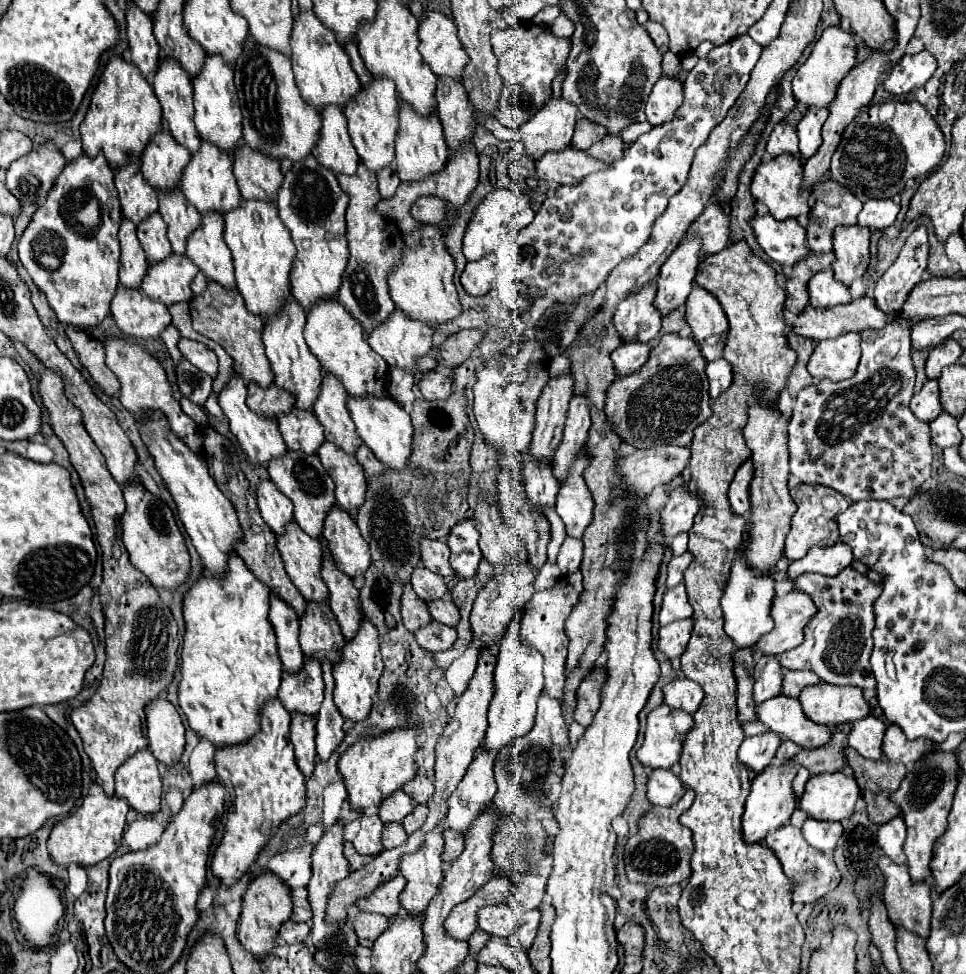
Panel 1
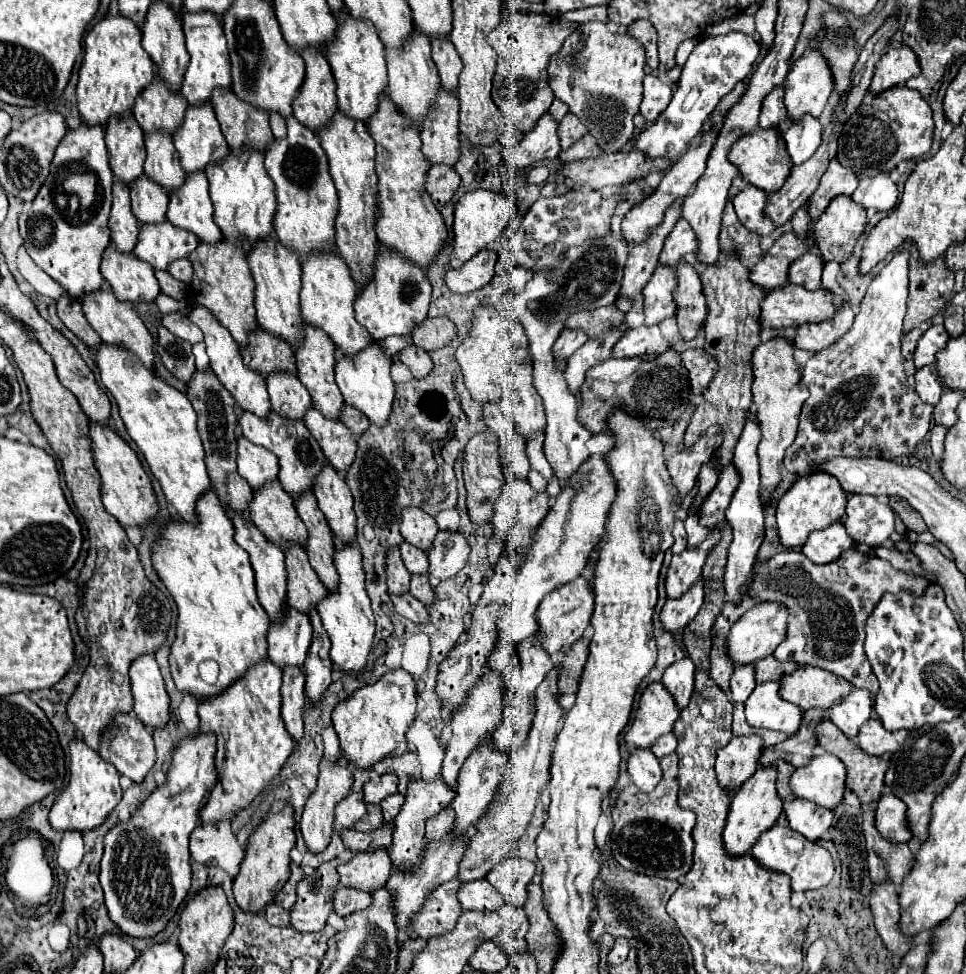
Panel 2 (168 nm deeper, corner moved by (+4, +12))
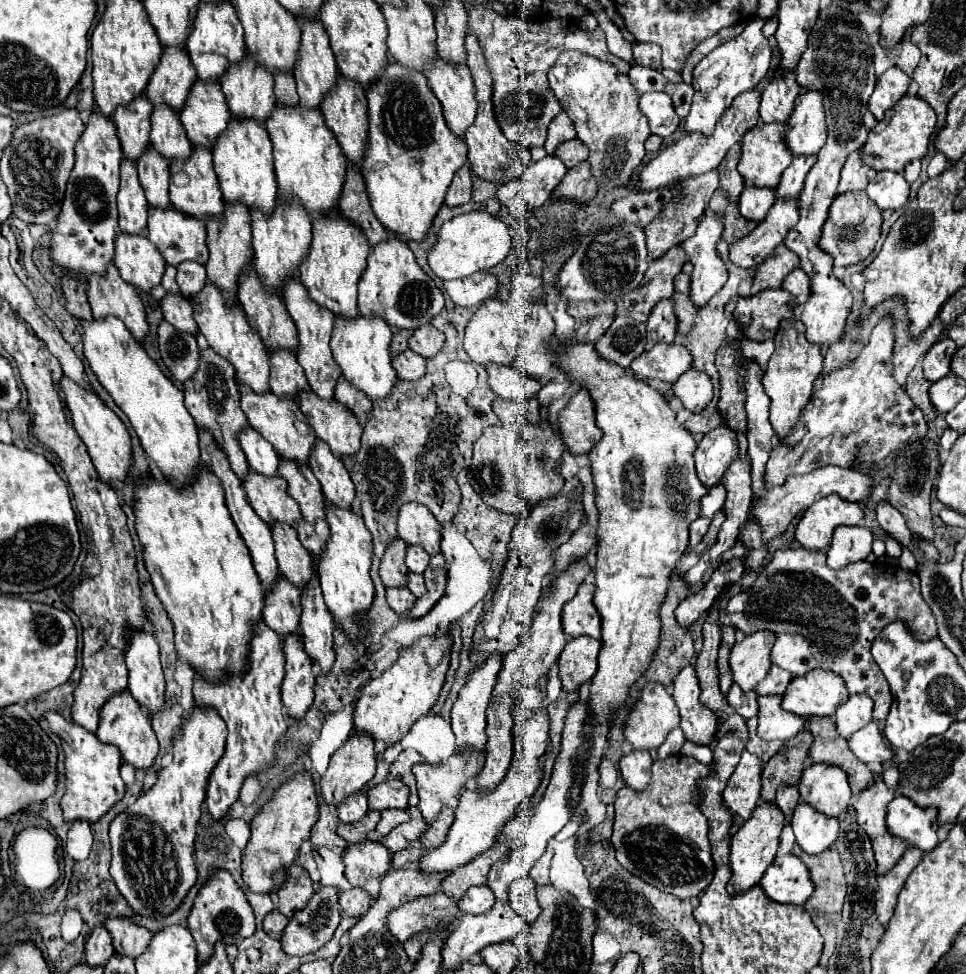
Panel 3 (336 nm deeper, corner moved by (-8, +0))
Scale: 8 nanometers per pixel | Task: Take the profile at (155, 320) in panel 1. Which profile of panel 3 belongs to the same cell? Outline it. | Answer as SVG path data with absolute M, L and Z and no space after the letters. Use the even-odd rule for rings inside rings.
M123 232L115 238L113 264L127 284L143 292L151 292L159 286L165 272L163 256L155 252L147 236L123 236Z

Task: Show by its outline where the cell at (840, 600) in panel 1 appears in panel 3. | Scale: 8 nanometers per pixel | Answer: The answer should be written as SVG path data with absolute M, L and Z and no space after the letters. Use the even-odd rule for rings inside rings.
M783 548L773 554L773 560L769 566L765 566L755 584L731 596L727 604L727 614L731 622L741 628L745 634L757 632L757 630L771 630L777 634L777 642L773 648L773 664L791 672L793 676L803 676L809 670L827 670L841 676L849 688L851 694L867 694L873 698L873 718L885 720L893 702L889 684L871 658L871 642L881 632L883 626L905 620L909 628L919 636L921 640L929 640L931 636L937 636L937 624L935 616L929 608L929 604L923 600L921 594L921 580L917 572L903 570L899 566L891 566L887 562L855 562L839 572L831 572L825 564L825 552L811 552L807 548Z

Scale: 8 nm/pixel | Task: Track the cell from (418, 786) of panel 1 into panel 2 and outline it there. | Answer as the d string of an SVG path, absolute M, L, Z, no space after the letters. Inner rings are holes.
M405 752L403 756L387 756L387 760L379 760L373 768L377 774L395 774L399 778L399 792L407 794L407 780L409 776L421 776L421 764L415 752Z

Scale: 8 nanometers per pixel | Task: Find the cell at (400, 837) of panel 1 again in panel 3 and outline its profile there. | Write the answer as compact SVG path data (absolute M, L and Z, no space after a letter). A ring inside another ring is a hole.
M371 810L367 820L363 820L361 824L341 824L339 826L339 836L343 836L349 844L357 844L357 842L365 842L367 838L375 836L375 826L381 820L381 814L377 810Z

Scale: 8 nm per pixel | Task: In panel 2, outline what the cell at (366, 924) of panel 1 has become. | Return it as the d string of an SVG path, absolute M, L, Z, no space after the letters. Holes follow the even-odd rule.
M339 886L335 890L335 896L333 896L333 910L339 914L339 916L347 916L347 914L353 914L357 910L363 910L371 904L371 896L363 890L357 890L357 888L347 888L347 886Z

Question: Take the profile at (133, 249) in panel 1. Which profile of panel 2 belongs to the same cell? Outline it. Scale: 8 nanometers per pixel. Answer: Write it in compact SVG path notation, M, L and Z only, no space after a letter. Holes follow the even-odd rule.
M123 182L113 184L113 206L109 214L111 240L119 252L131 252L137 244L139 222L131 212L129 186Z

